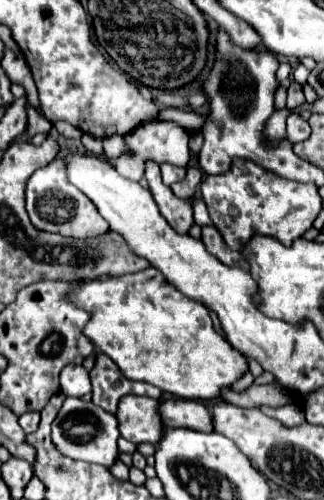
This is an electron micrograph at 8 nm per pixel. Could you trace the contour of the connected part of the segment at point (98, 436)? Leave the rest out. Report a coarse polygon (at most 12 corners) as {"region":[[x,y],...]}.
{"region":[[66,398],[52,424],[64,456],[112,466],[116,416]]}

